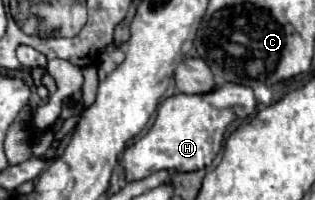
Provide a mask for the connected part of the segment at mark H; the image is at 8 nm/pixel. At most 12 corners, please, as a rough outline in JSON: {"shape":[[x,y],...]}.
{"shape":[[249,86],[173,94],[123,154],[127,180],[211,166]]}

